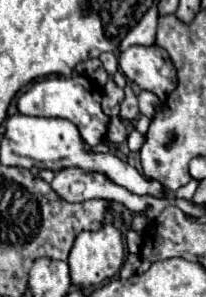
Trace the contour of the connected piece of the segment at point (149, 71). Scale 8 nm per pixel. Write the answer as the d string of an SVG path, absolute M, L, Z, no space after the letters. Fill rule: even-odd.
M131 46L119 54L121 72L141 90L153 92L161 102L165 102L177 86L173 78L163 74L163 66L163 52L157 46Z

